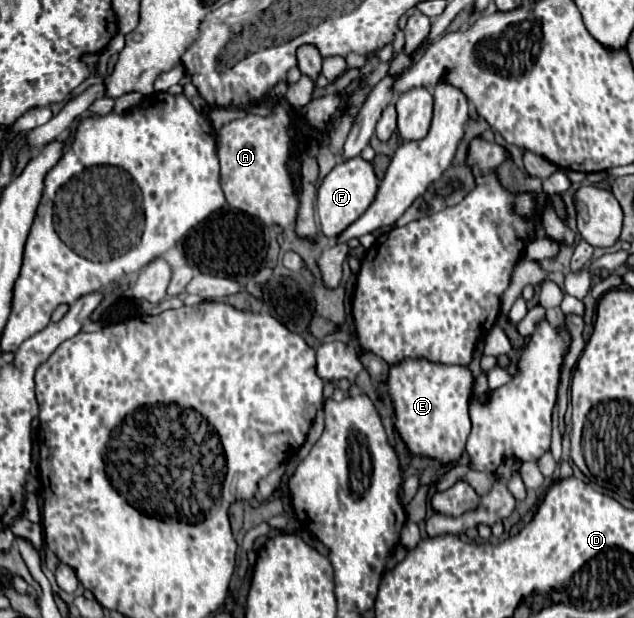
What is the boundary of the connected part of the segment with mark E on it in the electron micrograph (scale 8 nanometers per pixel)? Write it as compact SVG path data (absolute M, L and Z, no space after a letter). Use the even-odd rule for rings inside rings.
M405 359L391 365L387 383L377 389L381 395L391 395L395 405L395 429L415 455L429 455L441 463L459 459L465 451L467 435L471 433L471 421L467 403L471 399L473 375L467 367L437 365L427 359Z

